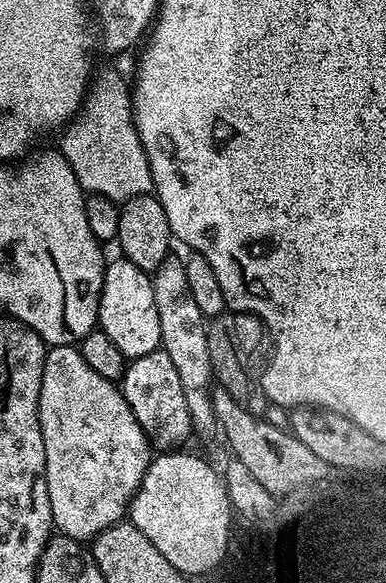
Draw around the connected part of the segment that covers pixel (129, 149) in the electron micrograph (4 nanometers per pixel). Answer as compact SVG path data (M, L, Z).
M103 69L94 74L93 80L89 85L89 92L86 94L85 100L77 114L77 116L68 121L65 128L62 130L63 138L57 142L57 148L63 154L63 158L68 161L73 167L73 171L77 175L77 183L83 188L84 194L104 197L116 203L128 201L130 197L135 197L138 193L150 193L153 190L153 175L149 171L149 159L145 155L145 147L141 143L141 139L137 135L137 127L135 126L135 116L131 110L131 90L128 82L123 82L123 77L115 69Z

